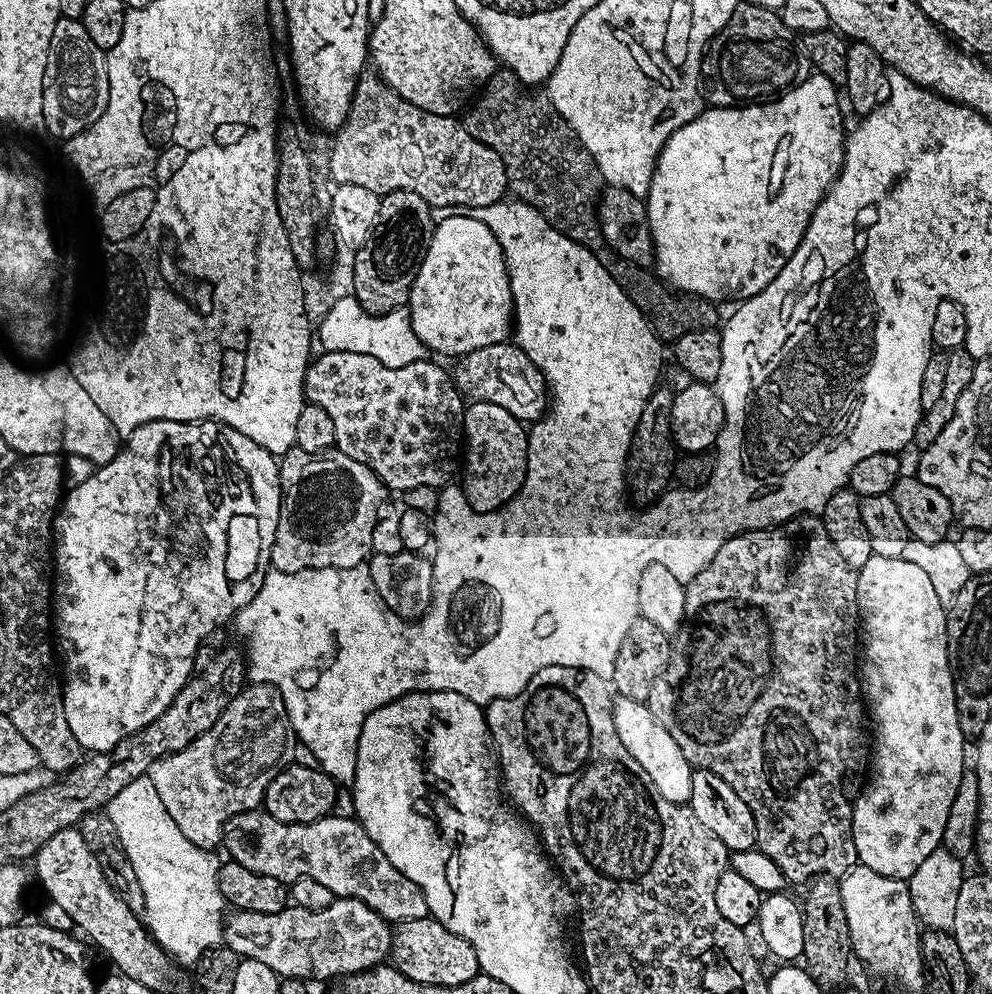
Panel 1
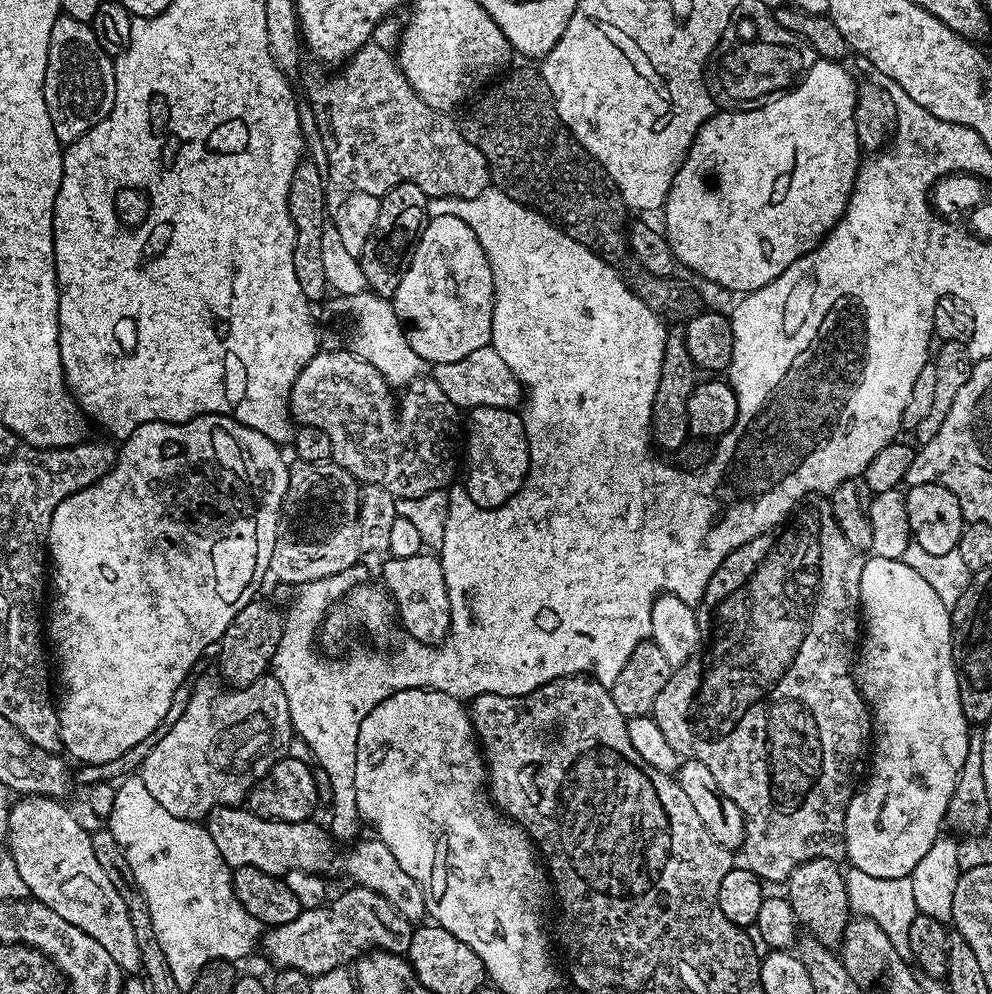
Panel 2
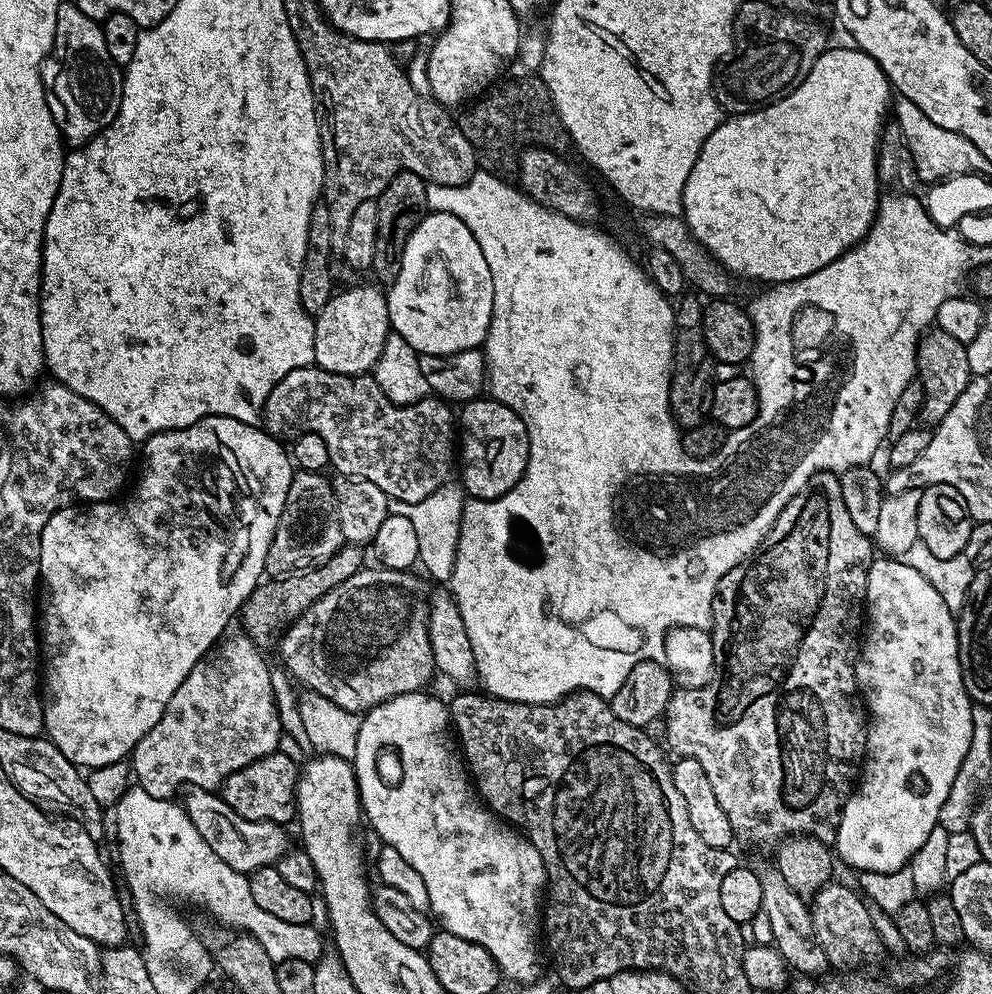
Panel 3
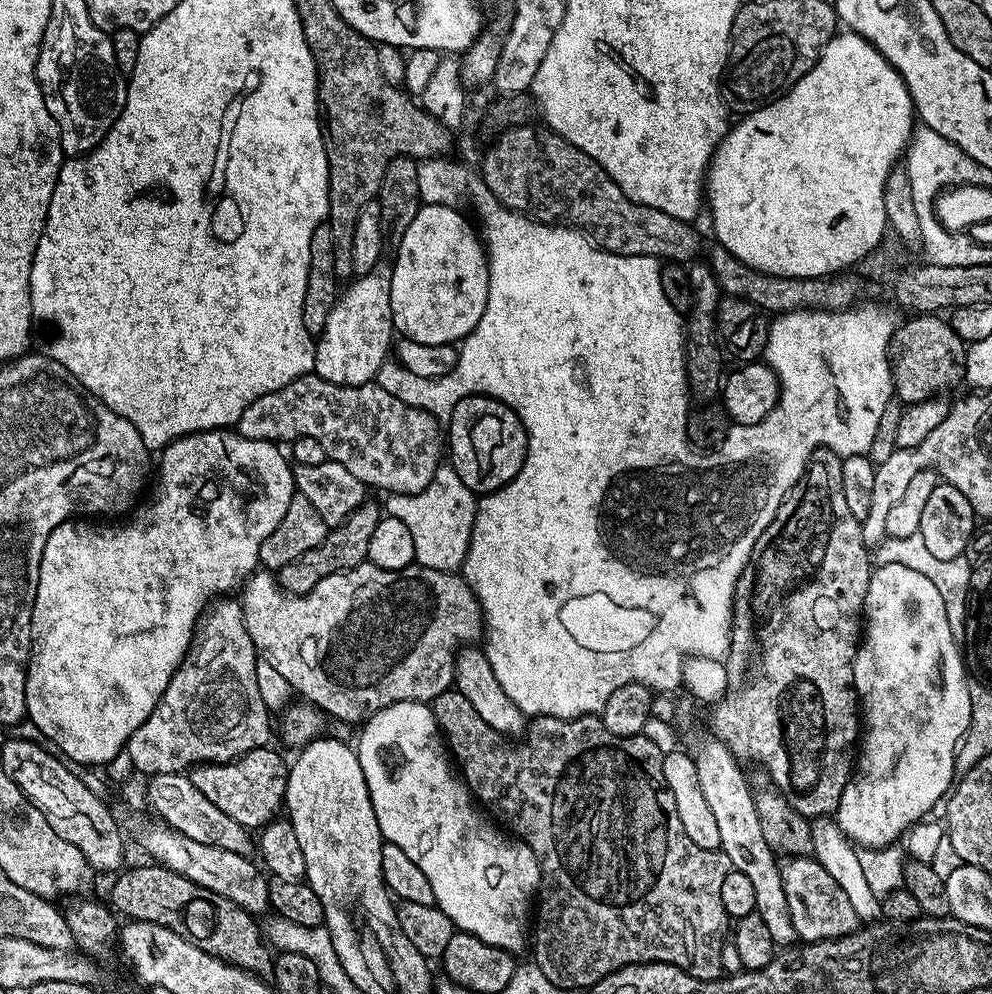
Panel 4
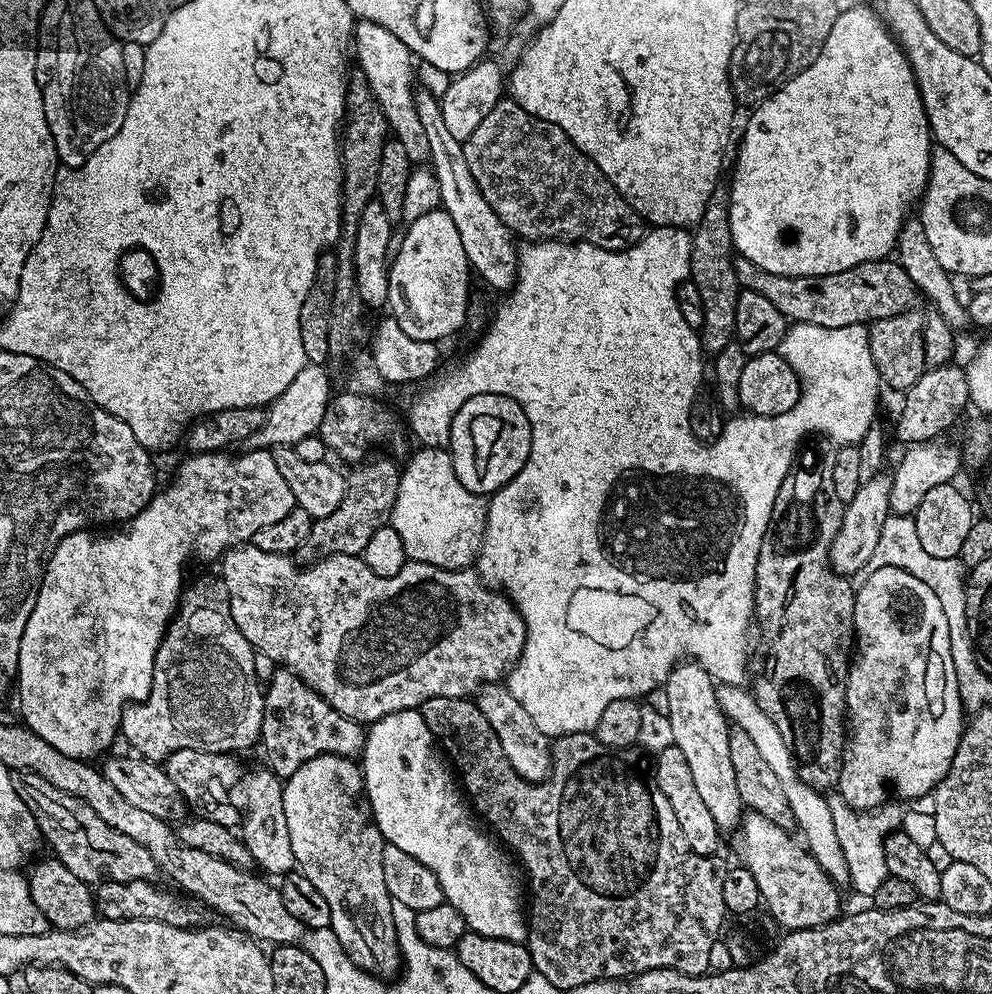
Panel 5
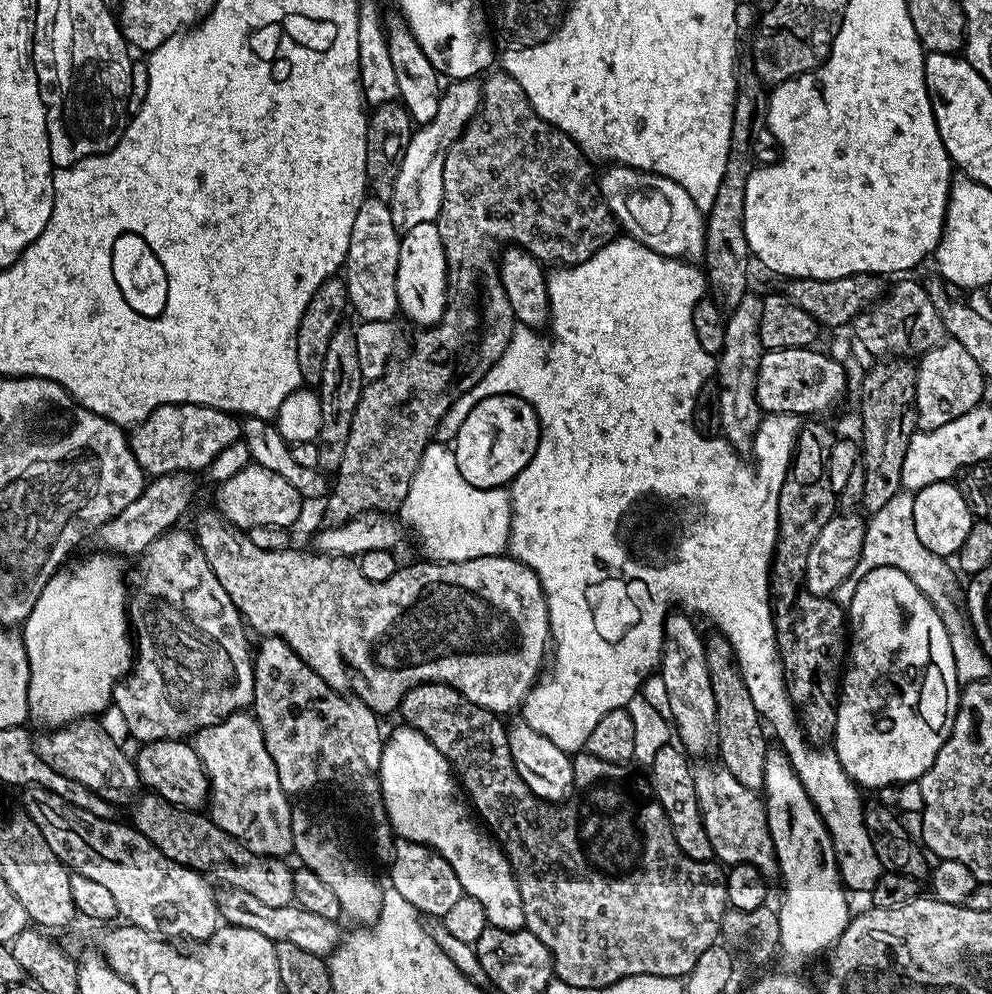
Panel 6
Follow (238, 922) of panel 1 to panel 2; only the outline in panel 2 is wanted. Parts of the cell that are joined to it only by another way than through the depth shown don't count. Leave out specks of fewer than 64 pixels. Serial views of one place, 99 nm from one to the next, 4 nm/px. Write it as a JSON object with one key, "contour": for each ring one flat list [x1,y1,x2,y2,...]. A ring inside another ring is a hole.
{"contour":[[348,886,340,897,329,899,323,908,306,908,300,911,294,922,286,922,277,928,269,927,262,936,262,948,270,959,280,968,297,968,310,977,326,974,335,968,344,968,373,951,392,952,404,956,410,950,410,938,414,931,413,921,407,920,401,912,396,912,382,894,369,888]]}

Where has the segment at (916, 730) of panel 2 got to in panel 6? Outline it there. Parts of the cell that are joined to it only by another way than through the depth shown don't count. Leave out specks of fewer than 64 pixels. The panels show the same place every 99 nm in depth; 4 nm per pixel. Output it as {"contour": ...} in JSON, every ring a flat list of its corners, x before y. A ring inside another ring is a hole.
{"contour":[[875,568,862,578,862,582,858,582,858,590,854,590,854,598,846,604,846,624,850,629,850,643,846,648,846,667,842,672,842,683,836,701,834,751,838,762,842,762,853,784,864,790,888,788,891,784,908,784,911,780,912,783,919,781,920,777,926,774,926,770,934,766,934,758,938,758,938,750,942,750,954,726,956,711,960,705,962,685,956,678,954,650,950,650,950,638,946,634,946,626,942,626,942,618,937,614,936,607,924,597,922,590,918,590,918,586,914,586,912,579,897,568]]}

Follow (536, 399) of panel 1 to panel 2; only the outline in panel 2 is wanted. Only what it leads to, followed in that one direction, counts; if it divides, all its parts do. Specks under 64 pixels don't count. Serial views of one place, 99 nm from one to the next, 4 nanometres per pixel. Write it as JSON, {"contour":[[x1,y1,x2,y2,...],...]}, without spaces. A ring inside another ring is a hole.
{"contour":[[486,347,466,354,466,358,458,358,458,362,446,362,435,365,431,369,430,379,438,382,442,394,454,402,457,409,473,408,511,408,519,409,522,404,522,389,516,375,502,362,498,350]]}

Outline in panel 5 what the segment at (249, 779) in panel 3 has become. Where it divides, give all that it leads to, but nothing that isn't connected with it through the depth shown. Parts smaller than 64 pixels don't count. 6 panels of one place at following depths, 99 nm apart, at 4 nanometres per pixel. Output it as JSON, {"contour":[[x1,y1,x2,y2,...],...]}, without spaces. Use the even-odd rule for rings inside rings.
{"contour":[[174,750,162,767,170,774,170,782,178,786,178,794,184,799,189,809,197,808,199,815,206,820,213,820,222,826,235,829,241,823,242,812,232,805,232,791,242,784,242,771,235,755,227,752,207,752,206,750]]}

